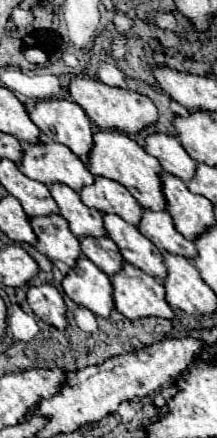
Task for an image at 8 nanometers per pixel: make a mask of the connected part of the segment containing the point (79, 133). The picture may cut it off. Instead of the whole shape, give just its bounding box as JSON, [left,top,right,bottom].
[28,98,92,160]

